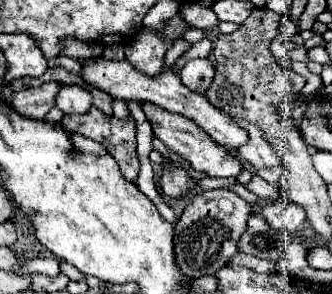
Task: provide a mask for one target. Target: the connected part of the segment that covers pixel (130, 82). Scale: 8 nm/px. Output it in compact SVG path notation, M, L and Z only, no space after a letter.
M92 57L92 59L86 59L86 65L82 67L84 69L84 75L82 79L86 83L90 83L92 87L96 89L102 89L106 91L108 95L114 95L114 97L122 97L122 99L138 99L138 101L148 101L148 103L154 103L170 113L178 113L190 121L194 121L198 127L202 127L218 145L226 147L226 149L238 149L240 145L244 145L248 141L248 133L244 129L240 129L232 119L230 115L218 111L216 107L212 107L208 103L206 97L198 95L198 93L192 93L188 91L182 81L180 81L180 75L172 73L172 71L164 71L162 75L158 77L148 77L148 75L142 75L138 73L128 61L110 61L110 59L102 59L102 57Z

